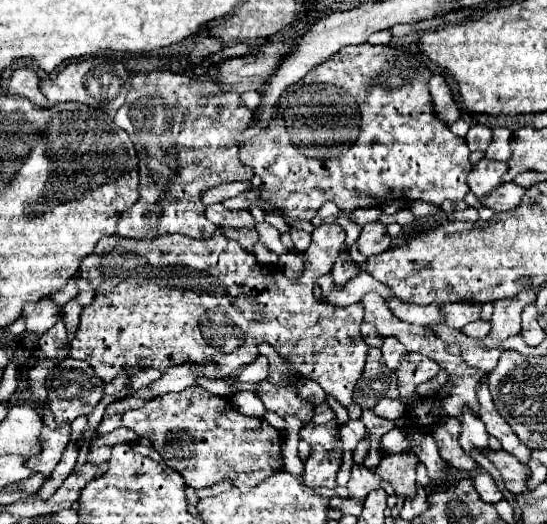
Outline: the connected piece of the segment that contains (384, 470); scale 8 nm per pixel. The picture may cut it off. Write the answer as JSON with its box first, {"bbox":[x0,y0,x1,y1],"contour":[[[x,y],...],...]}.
{"bbox":[375,451,419,497],"contour":[[[413,451],[399,453],[399,455],[387,455],[381,457],[375,473],[389,481],[397,489],[398,497],[409,497],[415,491],[415,467],[419,463],[419,457]]]}

